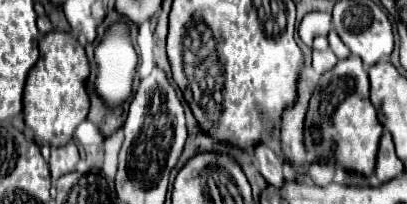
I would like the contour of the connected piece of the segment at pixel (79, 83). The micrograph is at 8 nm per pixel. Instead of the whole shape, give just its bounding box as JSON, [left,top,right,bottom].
[23,32,89,148]

